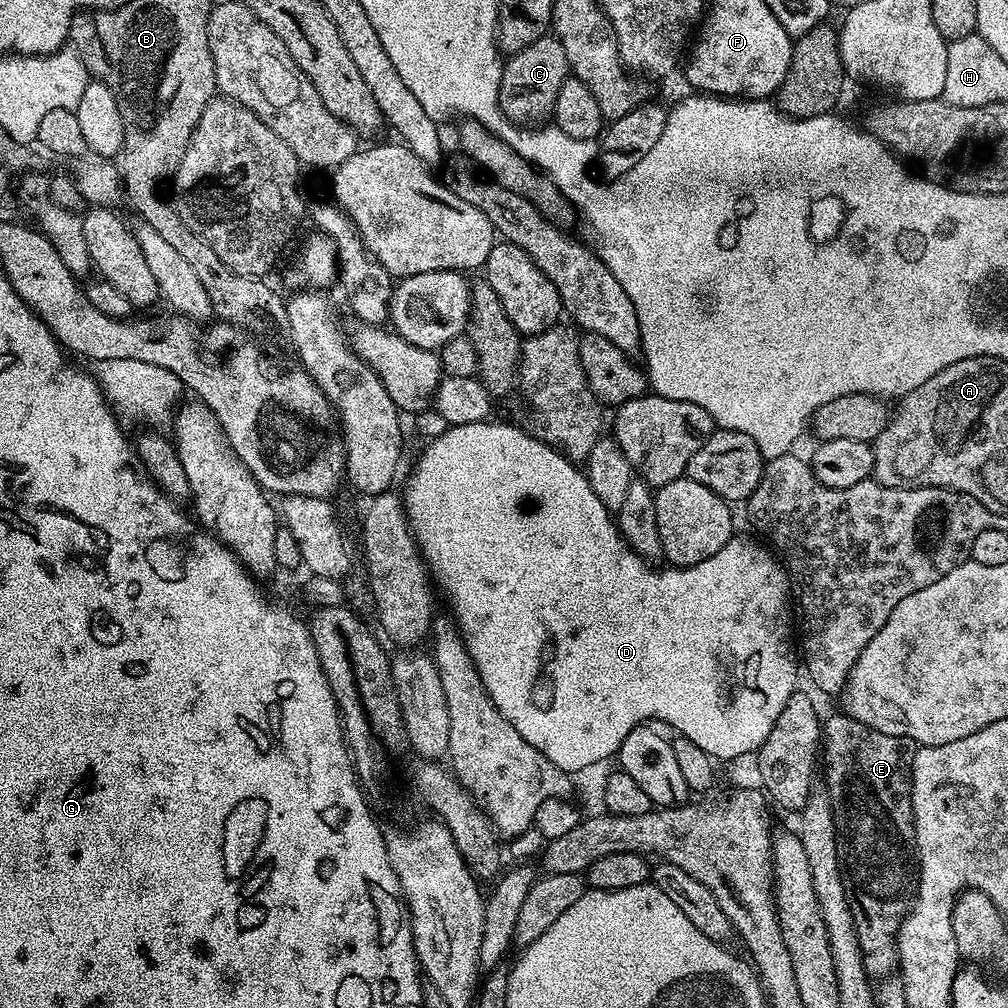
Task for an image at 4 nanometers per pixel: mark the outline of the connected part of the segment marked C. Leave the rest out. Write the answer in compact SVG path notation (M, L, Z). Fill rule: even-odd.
M549 34L538 38L538 42L530 42L526 50L511 53L503 61L500 70L500 109L513 122L523 122L528 126L539 125L551 117L554 98L558 96L559 87L569 75L566 49L560 37Z

